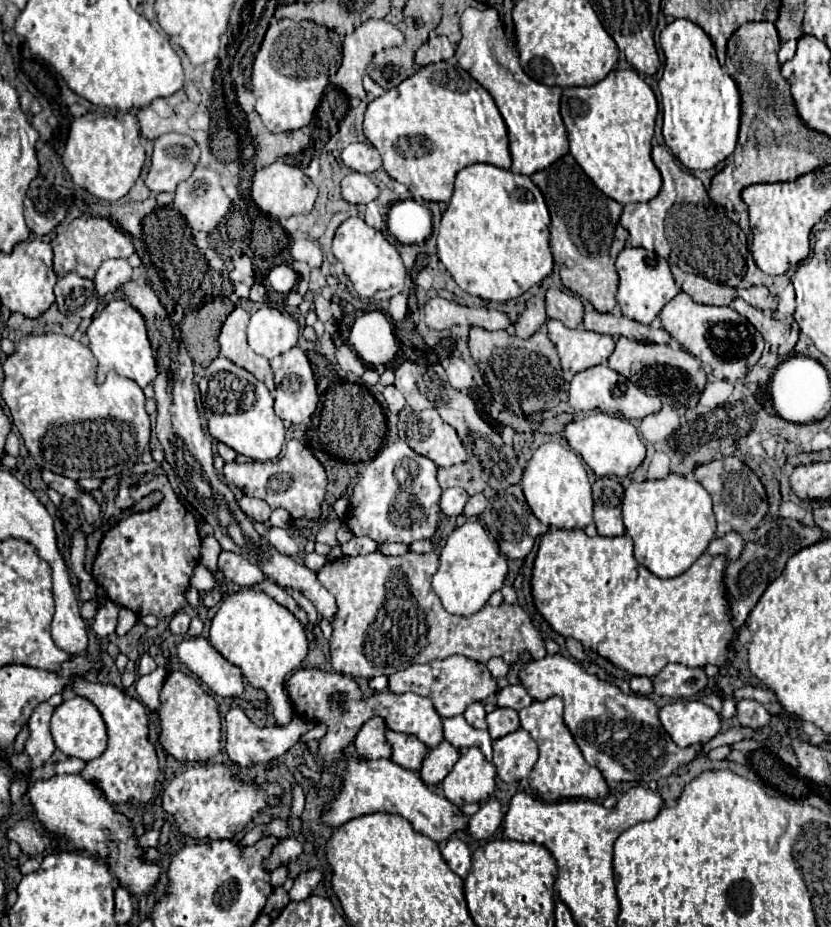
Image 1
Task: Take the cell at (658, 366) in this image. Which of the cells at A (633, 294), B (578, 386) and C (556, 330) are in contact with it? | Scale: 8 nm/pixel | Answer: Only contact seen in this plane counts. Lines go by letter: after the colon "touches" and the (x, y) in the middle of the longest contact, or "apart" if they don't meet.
A: apart
B: touches (634, 384)
C: touches (612, 351)

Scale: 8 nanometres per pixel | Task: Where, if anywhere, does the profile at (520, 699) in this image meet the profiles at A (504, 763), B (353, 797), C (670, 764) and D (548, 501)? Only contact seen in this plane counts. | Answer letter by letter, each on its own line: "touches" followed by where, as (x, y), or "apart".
A: apart
B: apart
C: touches (526, 691)
D: apart

